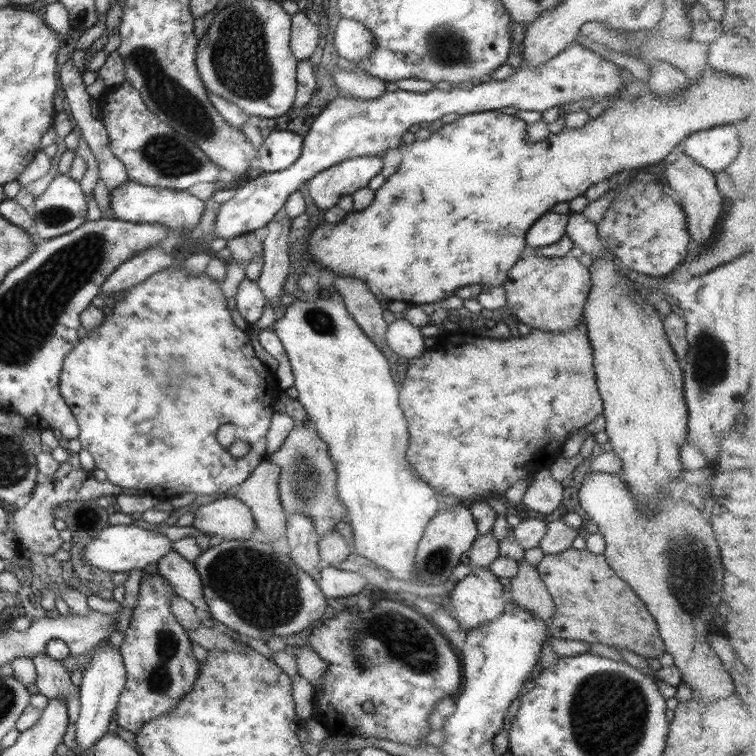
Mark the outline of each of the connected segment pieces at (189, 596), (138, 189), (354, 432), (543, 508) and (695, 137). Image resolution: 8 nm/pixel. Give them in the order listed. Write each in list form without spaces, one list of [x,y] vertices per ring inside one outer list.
[[[173,548],[165,552],[156,563],[157,572],[167,580],[175,595],[190,602],[194,608],[205,610],[209,614],[207,604],[201,600],[201,579],[193,567],[193,563],[181,558]]]
[[[132,181],[109,190],[109,216],[123,222],[157,223],[169,230],[191,232],[197,226],[197,220],[201,218],[203,210],[205,210],[204,202],[183,190],[149,187]]]
[[[320,294],[313,301],[301,301],[295,299],[285,307],[281,318],[278,318],[273,322],[273,333],[277,335],[277,338],[281,341],[289,366],[291,368],[292,376],[294,377],[293,388],[297,391],[297,401],[301,403],[305,413],[307,413],[308,420],[314,425],[315,431],[317,431],[317,437],[326,445],[326,450],[329,459],[334,464],[335,474],[337,474],[337,498],[341,500],[341,504],[344,507],[345,515],[344,522],[351,526],[353,533],[353,542],[350,544],[353,552],[359,556],[363,556],[369,560],[369,563],[379,568],[383,568],[388,572],[388,578],[395,580],[405,580],[405,582],[413,581],[413,556],[415,556],[415,550],[417,543],[422,537],[423,531],[427,527],[429,520],[433,518],[435,512],[439,509],[439,496],[423,479],[419,480],[415,473],[411,471],[409,463],[405,460],[405,448],[407,448],[407,424],[405,424],[405,418],[403,412],[398,408],[398,390],[395,388],[393,378],[391,378],[389,363],[387,363],[387,353],[380,346],[377,345],[357,326],[357,323],[349,316],[343,304],[342,298],[333,299],[328,294]]]
[[[539,471],[534,474],[533,480],[528,484],[521,502],[529,512],[549,514],[557,509],[561,496],[563,496],[561,484],[551,479],[545,471]]]
[[[725,124],[692,132],[685,137],[681,151],[705,170],[722,172],[739,152],[737,129]]]

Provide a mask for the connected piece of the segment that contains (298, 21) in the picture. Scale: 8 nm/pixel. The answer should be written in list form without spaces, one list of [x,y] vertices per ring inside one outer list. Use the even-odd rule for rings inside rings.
[[[301,8],[297,13],[290,16],[290,40],[289,49],[291,55],[297,59],[297,62],[309,60],[309,56],[315,50],[320,30],[318,25],[311,23],[309,17]]]

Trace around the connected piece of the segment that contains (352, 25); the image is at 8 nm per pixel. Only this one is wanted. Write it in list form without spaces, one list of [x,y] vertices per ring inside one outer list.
[[[340,17],[333,31],[332,46],[345,60],[357,63],[373,51],[374,39],[367,28],[355,20]]]

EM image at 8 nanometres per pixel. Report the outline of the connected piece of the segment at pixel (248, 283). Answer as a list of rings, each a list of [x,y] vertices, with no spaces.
[[[240,276],[241,282],[237,286],[237,292],[234,296],[235,308],[238,310],[241,318],[246,322],[246,332],[249,334],[250,327],[255,325],[263,314],[263,306],[266,299],[257,286],[256,281],[246,279]]]

